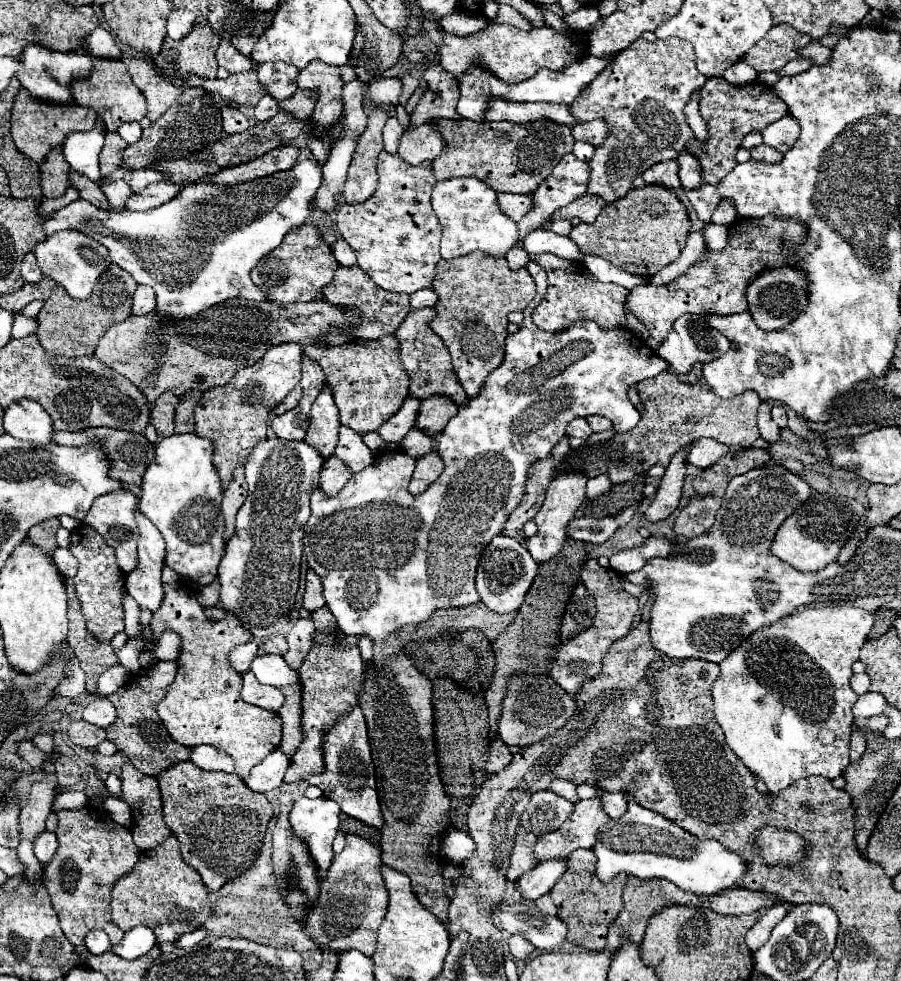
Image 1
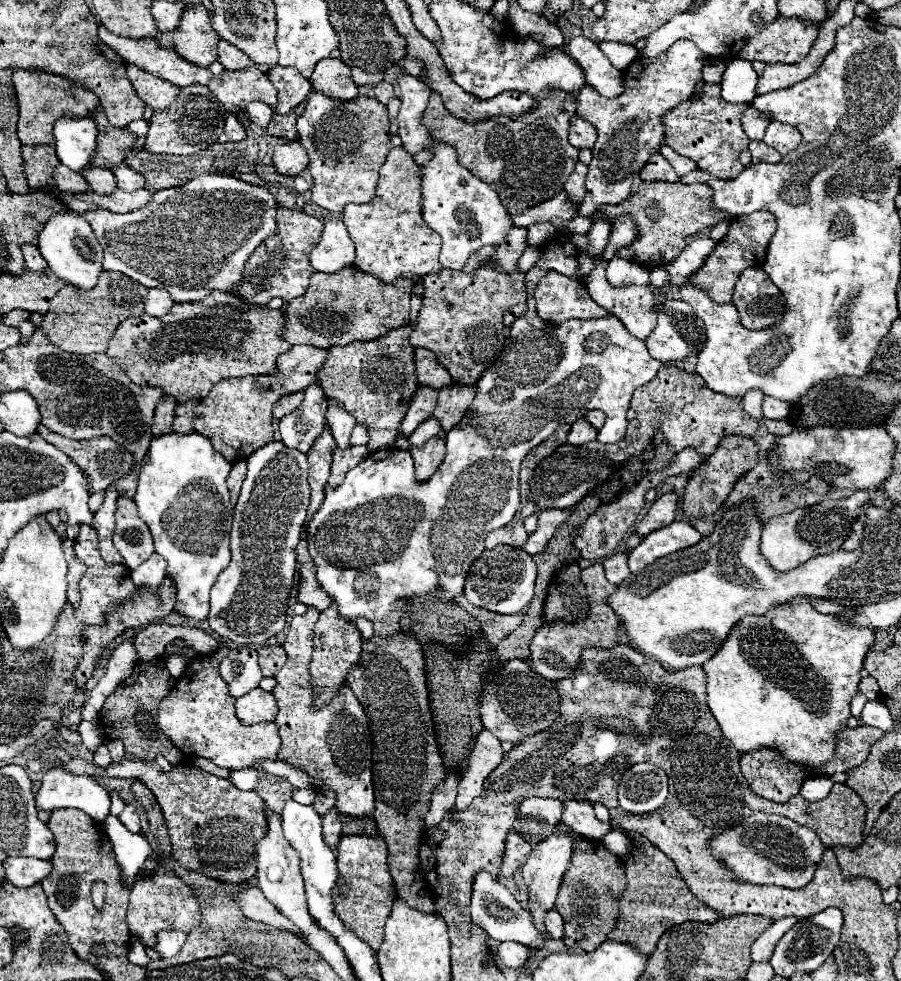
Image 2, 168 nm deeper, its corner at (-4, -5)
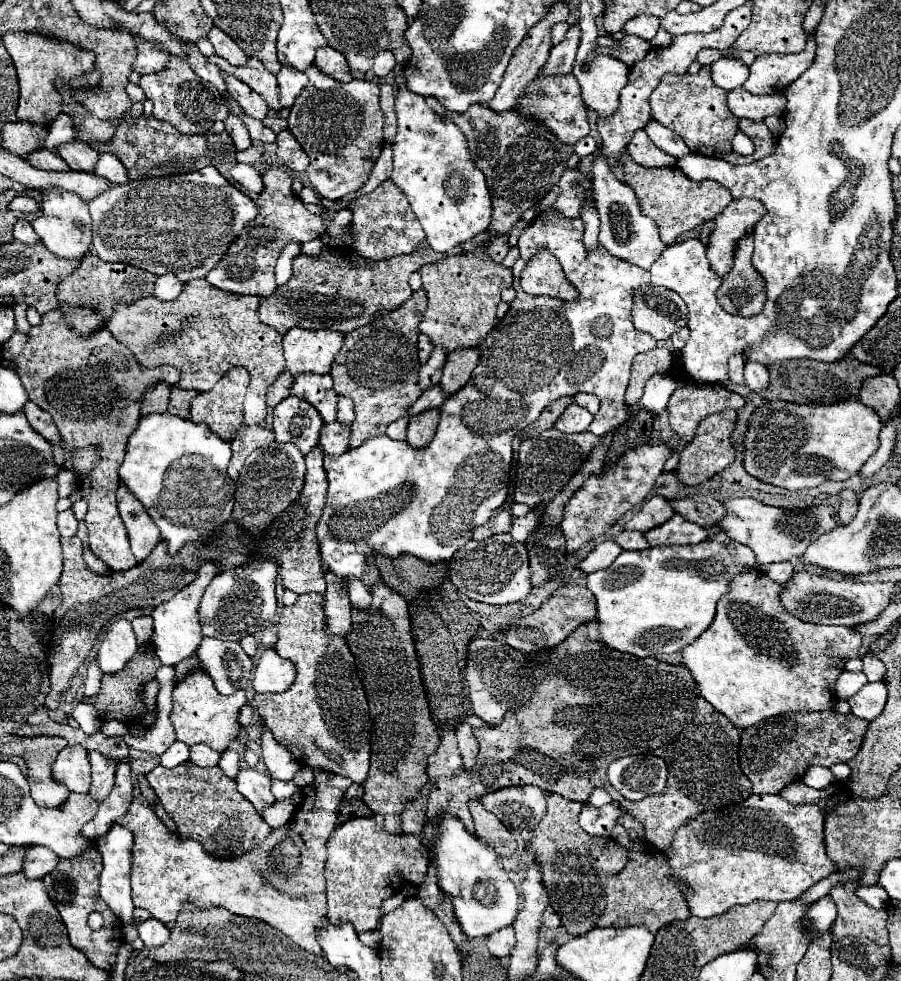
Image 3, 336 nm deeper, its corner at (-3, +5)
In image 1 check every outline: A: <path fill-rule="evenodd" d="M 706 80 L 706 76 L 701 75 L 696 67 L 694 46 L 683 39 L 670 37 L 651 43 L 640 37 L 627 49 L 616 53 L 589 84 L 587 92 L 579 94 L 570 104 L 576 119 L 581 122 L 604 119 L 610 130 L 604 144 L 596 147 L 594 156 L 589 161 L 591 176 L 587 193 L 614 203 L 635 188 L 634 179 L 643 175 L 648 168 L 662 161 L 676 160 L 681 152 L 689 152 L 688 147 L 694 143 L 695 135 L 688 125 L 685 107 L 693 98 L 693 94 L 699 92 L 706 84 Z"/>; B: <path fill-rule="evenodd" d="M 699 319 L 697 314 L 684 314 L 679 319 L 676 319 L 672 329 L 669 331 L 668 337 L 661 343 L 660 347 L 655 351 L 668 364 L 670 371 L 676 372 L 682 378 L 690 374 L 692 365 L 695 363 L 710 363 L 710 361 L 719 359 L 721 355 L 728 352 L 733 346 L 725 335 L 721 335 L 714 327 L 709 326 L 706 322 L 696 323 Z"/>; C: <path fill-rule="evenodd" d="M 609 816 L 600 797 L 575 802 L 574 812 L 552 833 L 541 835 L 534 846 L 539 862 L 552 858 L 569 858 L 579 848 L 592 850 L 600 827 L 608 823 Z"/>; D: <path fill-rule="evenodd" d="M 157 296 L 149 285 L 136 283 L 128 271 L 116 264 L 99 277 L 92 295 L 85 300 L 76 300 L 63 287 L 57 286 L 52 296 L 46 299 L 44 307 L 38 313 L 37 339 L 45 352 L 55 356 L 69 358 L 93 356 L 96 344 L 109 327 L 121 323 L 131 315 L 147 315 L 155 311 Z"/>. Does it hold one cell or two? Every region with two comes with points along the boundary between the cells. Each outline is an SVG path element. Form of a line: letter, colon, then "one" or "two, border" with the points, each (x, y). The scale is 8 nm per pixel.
A: one
B: one
C: one
D: two, border (139, 284), (132, 293), (131, 314)

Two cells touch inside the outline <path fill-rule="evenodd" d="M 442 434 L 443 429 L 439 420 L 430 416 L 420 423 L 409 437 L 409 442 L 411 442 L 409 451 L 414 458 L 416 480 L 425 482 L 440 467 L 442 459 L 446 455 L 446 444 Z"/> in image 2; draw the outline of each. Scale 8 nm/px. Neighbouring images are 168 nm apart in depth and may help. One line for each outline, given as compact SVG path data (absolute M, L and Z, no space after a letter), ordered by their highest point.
M430 416L414 429L414 432L409 437L409 442L411 442L411 447L420 447L420 445L427 443L427 440L442 436L442 434L443 429L439 420L434 416Z
M436 436L431 440L427 440L427 443L420 445L420 447L411 447L409 451L412 458L414 458L415 479L425 482L440 467L442 459L446 455L444 436Z

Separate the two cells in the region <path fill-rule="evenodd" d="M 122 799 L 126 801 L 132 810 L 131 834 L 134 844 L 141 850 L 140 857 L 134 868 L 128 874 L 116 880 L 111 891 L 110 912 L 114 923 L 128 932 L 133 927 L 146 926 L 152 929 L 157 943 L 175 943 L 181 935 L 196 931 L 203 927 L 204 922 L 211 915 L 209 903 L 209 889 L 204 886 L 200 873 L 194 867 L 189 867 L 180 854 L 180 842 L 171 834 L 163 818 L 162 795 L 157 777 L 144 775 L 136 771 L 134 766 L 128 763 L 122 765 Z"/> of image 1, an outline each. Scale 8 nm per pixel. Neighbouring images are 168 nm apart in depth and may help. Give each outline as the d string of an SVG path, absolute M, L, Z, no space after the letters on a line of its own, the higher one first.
M128 763L122 765L122 799L126 801L132 810L132 827L131 834L134 844L141 851L153 849L160 846L171 835L171 831L166 826L163 818L162 795L160 794L160 784L157 777L144 775L136 771L134 766Z
M171 834L160 846L141 851L134 868L116 880L111 891L110 912L114 923L118 924L122 931L128 932L133 927L146 926L152 929L158 944L175 943L181 935L203 927L204 922L211 915L209 889L204 886L200 873L185 863L180 854L180 842Z

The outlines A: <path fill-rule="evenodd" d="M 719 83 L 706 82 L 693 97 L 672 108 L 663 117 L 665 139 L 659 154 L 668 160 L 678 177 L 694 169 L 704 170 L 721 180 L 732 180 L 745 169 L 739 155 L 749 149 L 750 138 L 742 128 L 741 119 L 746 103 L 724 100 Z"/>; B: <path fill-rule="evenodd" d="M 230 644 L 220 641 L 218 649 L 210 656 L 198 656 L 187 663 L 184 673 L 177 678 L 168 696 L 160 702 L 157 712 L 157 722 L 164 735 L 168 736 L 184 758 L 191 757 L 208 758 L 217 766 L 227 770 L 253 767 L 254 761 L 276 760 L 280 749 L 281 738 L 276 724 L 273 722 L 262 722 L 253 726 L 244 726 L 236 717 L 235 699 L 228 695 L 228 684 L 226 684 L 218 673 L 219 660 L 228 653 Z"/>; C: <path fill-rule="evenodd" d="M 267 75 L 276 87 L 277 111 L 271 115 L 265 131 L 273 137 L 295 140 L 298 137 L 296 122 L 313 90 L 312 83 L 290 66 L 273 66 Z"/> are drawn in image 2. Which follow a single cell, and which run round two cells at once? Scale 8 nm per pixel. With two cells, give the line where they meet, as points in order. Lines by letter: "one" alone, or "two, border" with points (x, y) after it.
A: two, border (664, 143), (681, 155), (690, 158), (697, 168)
B: one
C: two, border (304, 103), (301, 102), (285, 114), (275, 112)

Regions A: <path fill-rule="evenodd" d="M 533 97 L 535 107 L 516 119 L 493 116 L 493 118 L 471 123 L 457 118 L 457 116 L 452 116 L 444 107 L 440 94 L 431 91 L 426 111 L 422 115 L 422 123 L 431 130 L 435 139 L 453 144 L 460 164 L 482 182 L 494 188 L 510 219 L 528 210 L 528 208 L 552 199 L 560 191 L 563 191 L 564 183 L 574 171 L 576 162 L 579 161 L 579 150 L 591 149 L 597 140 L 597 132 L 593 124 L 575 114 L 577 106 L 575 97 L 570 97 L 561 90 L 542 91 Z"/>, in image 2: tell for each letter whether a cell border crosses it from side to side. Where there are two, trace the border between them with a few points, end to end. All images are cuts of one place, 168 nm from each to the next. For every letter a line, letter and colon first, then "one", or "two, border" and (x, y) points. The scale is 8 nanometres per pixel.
A: two, border (574, 114), (568, 122), (567, 139), (578, 150)

